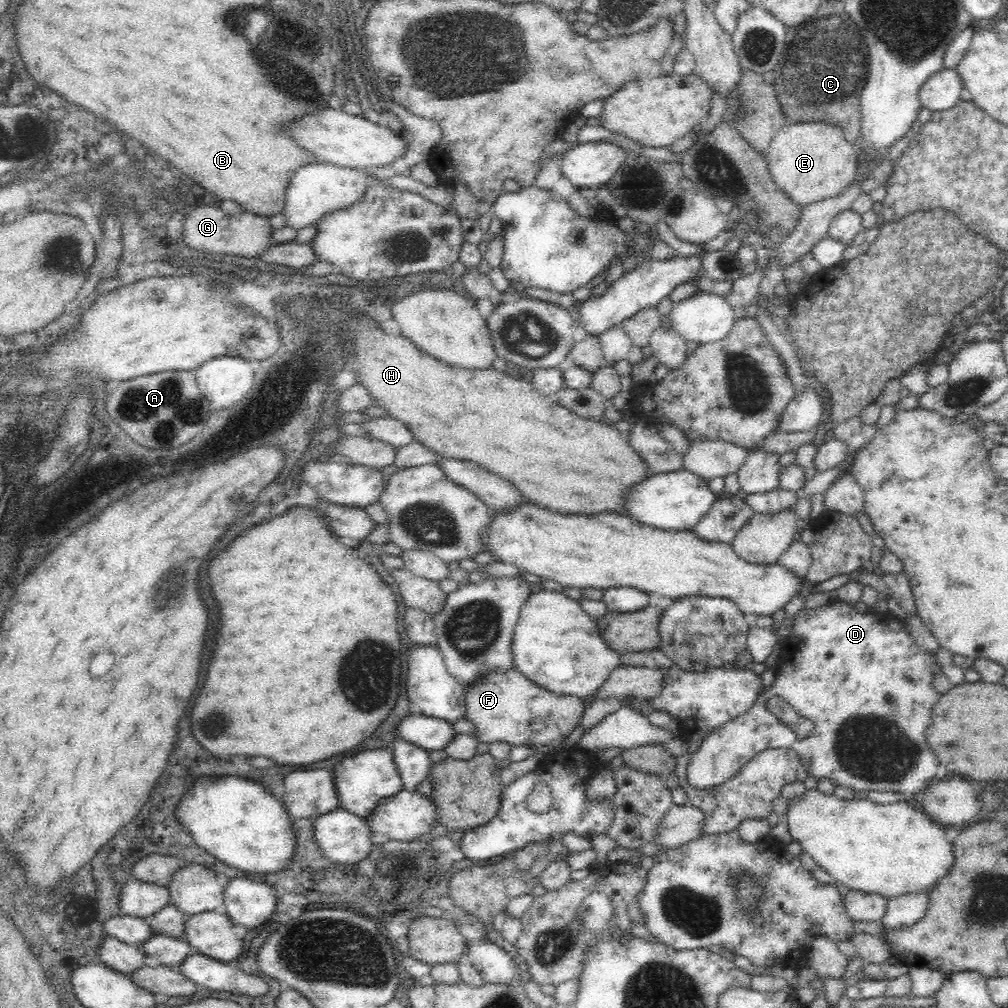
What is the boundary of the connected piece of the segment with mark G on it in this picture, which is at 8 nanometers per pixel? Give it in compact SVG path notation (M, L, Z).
M199 203L187 211L180 237L184 241L184 246L206 252L207 258L214 253L252 258L262 254L266 248L270 247L270 244L274 243L270 241L272 232L273 229L270 228L265 216L250 211L230 216L225 214L220 207Z

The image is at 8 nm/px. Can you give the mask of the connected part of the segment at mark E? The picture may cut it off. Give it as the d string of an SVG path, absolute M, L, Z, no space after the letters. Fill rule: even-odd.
M822 121L784 125L772 137L767 154L773 182L801 208L840 195L855 180L859 162L843 128Z

